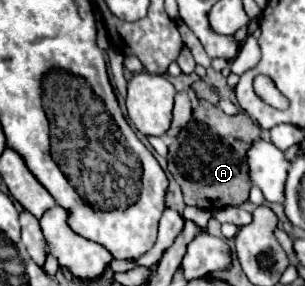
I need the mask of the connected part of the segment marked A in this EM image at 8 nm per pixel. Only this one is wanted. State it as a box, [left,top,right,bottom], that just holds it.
[168,100,262,212]

